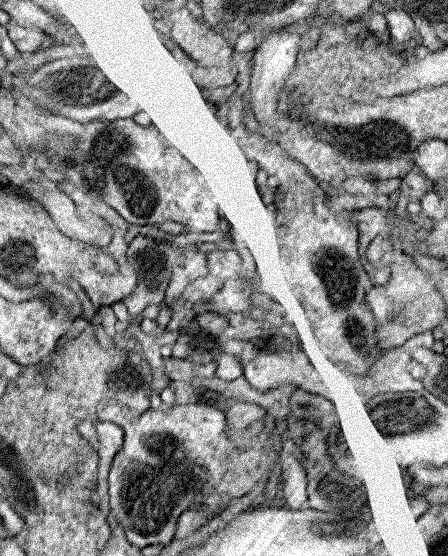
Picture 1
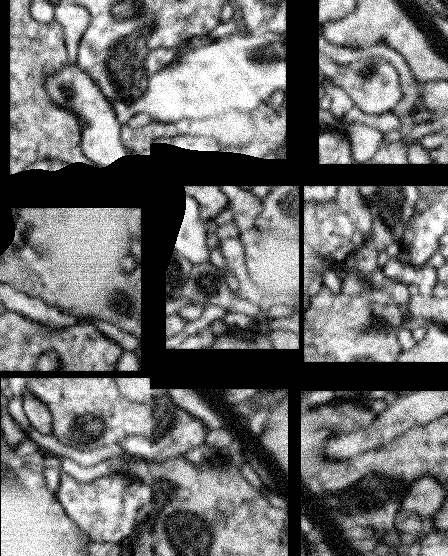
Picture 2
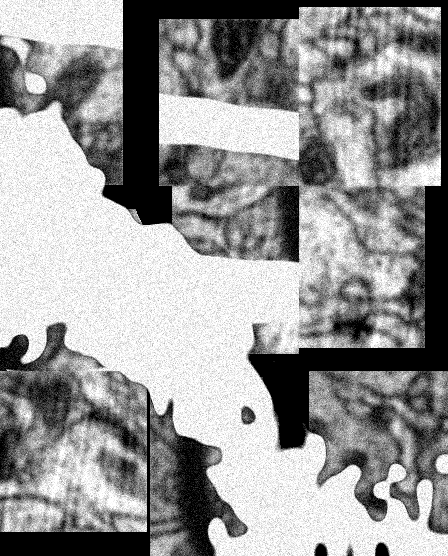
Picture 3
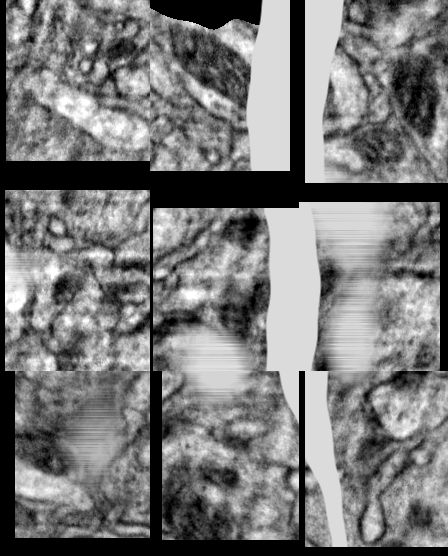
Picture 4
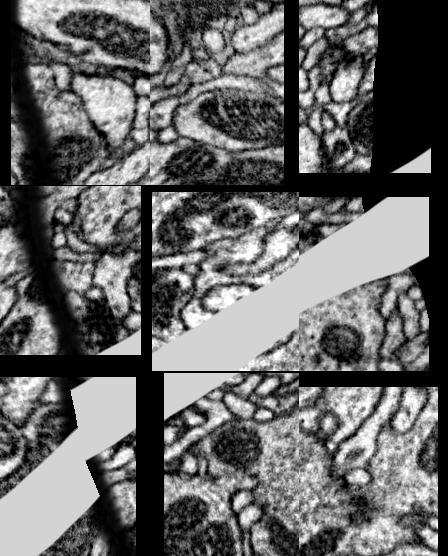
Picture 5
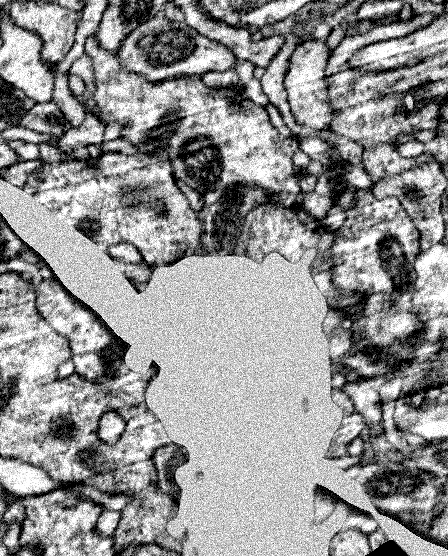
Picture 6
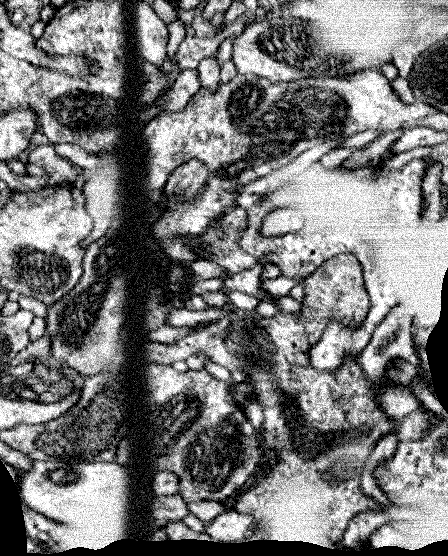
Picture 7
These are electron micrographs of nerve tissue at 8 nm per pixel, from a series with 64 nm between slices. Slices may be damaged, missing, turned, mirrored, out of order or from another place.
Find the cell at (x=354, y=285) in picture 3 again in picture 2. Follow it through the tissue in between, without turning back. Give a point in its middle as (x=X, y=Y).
(x=133, y=444)

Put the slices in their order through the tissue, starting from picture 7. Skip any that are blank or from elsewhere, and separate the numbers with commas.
7, 5, 1, 2, 6, 4, 3

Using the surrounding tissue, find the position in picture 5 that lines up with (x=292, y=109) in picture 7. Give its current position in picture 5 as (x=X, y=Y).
(x=237, y=178)

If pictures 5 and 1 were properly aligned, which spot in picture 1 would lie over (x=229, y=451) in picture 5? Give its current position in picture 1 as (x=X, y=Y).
(x=130, y=382)

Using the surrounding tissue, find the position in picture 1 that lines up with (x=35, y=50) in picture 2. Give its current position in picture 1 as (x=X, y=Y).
(x=69, y=460)

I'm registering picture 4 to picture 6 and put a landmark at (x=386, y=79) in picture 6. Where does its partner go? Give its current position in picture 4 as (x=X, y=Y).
(x=111, y=150)

